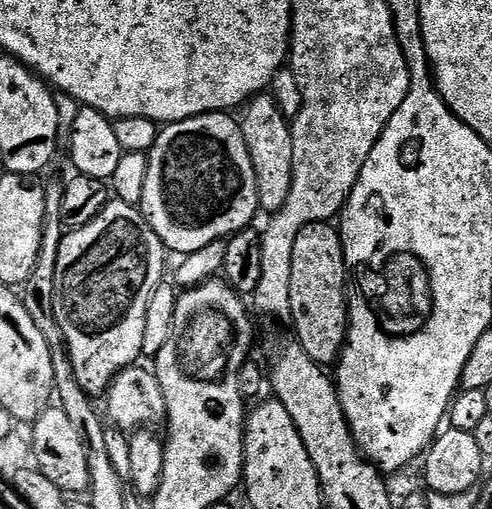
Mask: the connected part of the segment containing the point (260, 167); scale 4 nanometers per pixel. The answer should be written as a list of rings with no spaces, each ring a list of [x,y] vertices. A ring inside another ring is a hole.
[[[259,95],[250,100],[240,120],[250,157],[258,181],[260,210],[275,215],[283,208],[291,192],[293,143],[291,128],[278,102],[269,95]]]

